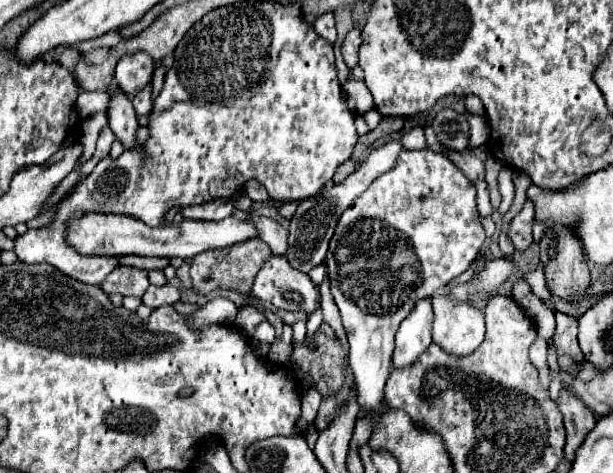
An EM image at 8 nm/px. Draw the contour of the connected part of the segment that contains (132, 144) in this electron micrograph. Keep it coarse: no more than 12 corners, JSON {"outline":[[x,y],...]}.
{"outline":[[116,91],[108,125],[124,149],[140,147],[138,119],[130,97]]}

